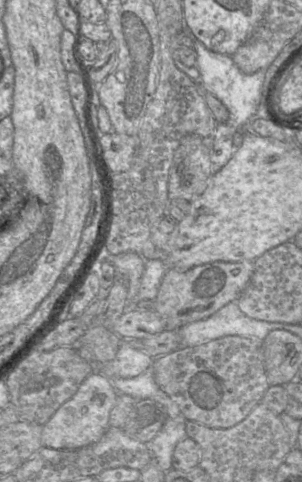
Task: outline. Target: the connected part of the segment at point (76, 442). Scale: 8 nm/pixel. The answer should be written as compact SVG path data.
M93 371L81 383L76 393L64 402L43 425L42 446L53 449L76 450L98 442L110 427L109 417L118 392L107 376Z

